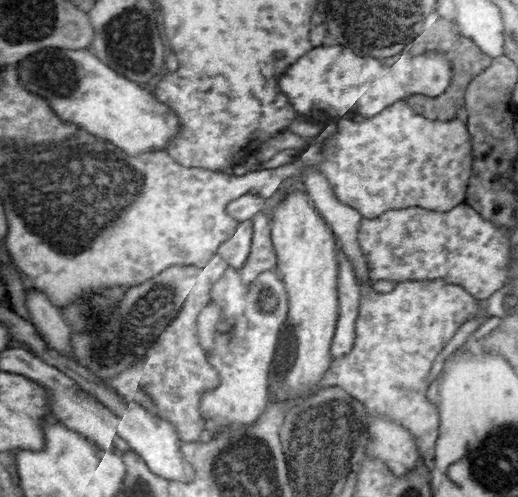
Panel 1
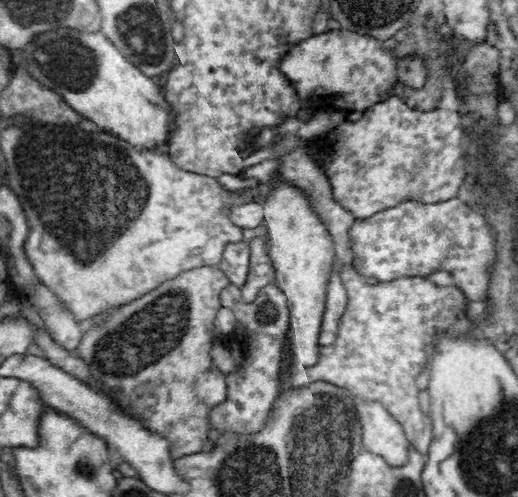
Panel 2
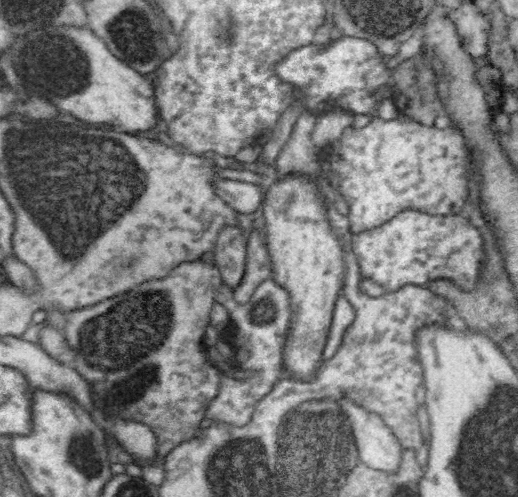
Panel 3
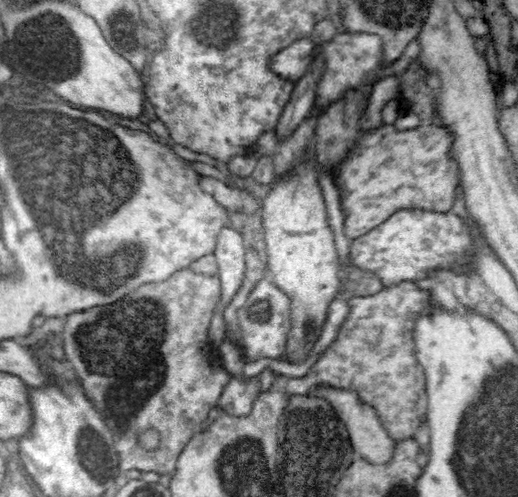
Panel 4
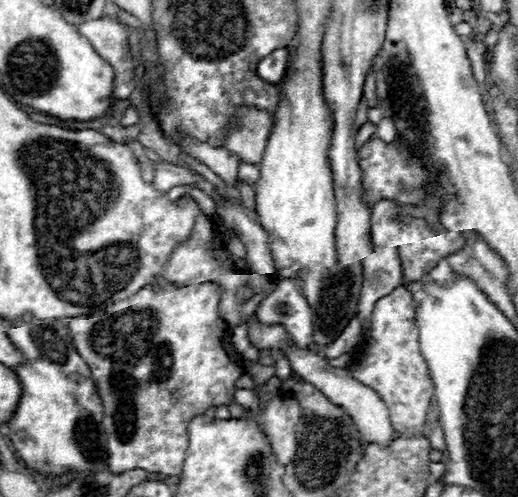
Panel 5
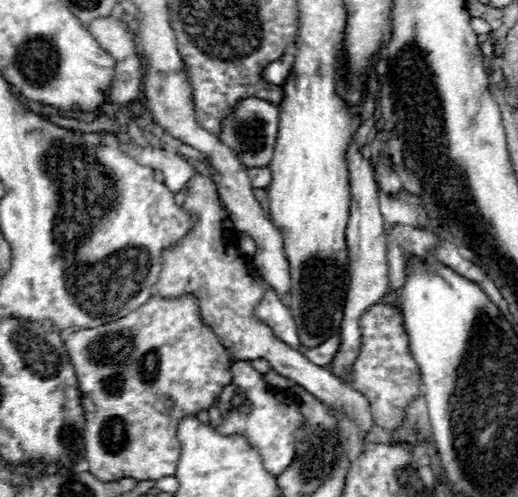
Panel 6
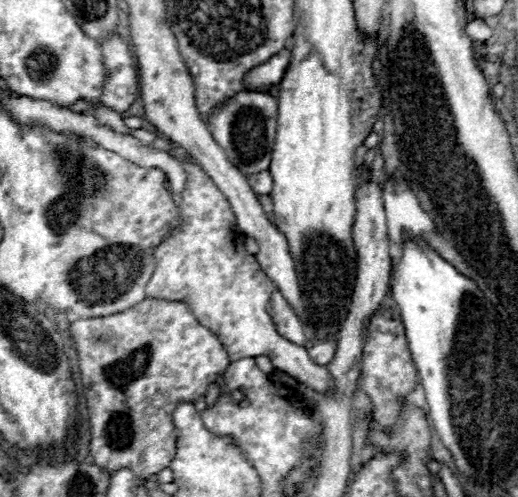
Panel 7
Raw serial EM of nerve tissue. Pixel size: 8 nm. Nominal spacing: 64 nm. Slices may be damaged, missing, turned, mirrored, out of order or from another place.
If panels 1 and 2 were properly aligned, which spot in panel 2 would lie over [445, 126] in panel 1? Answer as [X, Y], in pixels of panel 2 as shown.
[434, 118]

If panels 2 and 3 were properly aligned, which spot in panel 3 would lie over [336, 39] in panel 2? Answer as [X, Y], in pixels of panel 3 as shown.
[340, 47]

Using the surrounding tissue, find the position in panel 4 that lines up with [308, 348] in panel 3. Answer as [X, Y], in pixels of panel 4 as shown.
[302, 342]

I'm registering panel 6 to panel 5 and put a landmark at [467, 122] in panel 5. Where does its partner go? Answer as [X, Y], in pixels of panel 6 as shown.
[475, 116]

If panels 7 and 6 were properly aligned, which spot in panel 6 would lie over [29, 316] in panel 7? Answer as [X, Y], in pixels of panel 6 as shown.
[35, 330]

